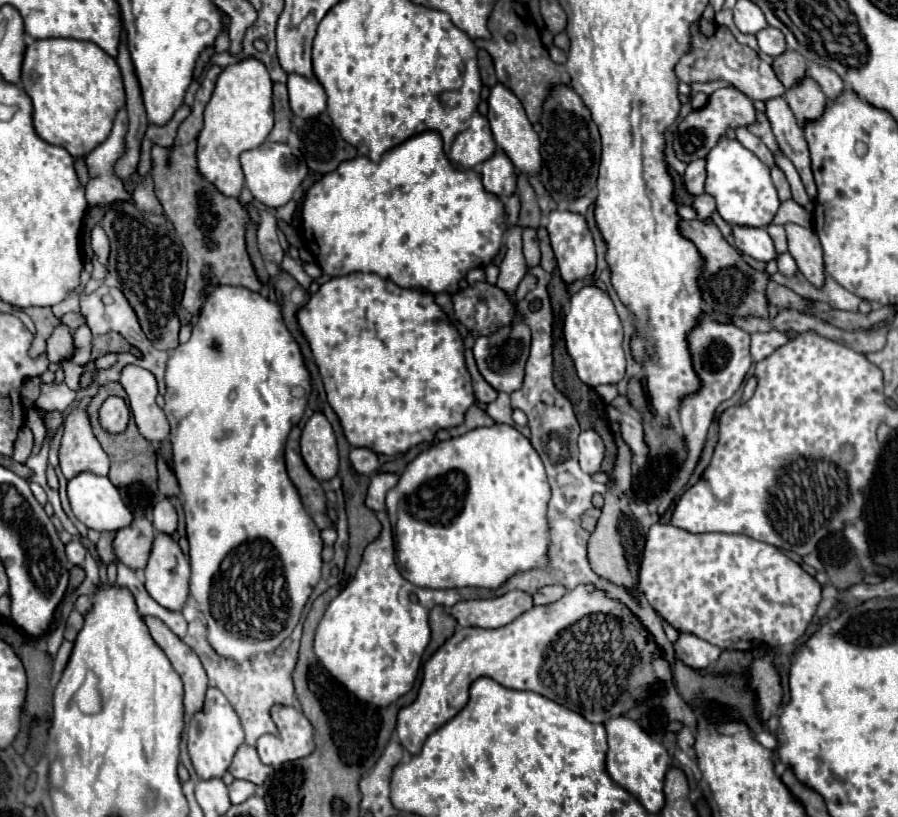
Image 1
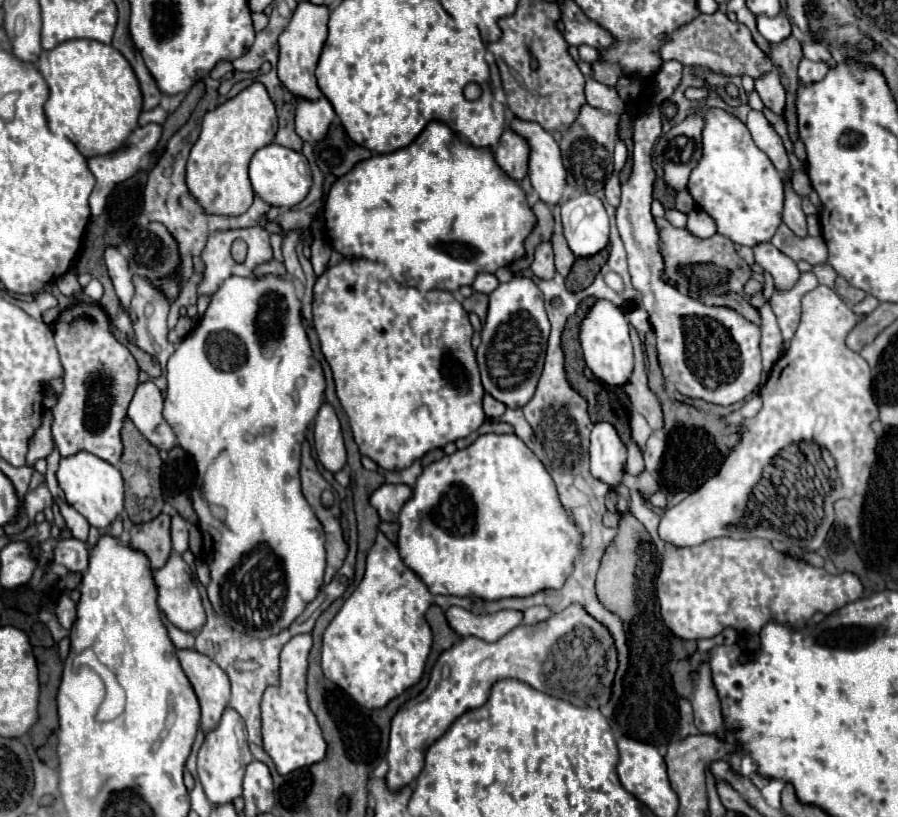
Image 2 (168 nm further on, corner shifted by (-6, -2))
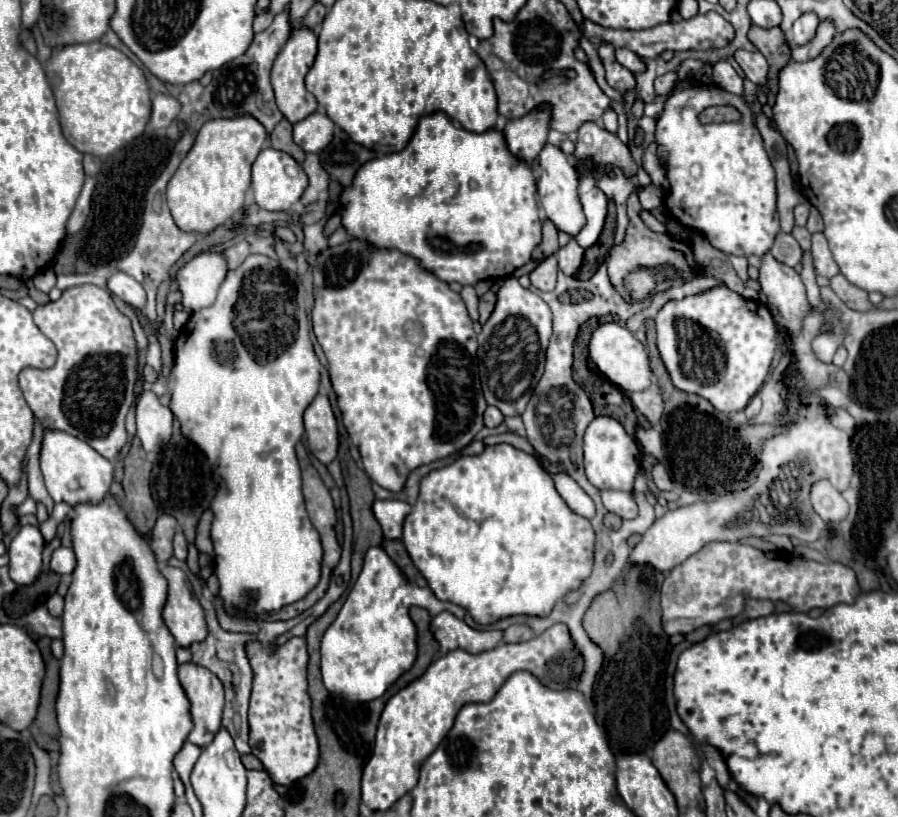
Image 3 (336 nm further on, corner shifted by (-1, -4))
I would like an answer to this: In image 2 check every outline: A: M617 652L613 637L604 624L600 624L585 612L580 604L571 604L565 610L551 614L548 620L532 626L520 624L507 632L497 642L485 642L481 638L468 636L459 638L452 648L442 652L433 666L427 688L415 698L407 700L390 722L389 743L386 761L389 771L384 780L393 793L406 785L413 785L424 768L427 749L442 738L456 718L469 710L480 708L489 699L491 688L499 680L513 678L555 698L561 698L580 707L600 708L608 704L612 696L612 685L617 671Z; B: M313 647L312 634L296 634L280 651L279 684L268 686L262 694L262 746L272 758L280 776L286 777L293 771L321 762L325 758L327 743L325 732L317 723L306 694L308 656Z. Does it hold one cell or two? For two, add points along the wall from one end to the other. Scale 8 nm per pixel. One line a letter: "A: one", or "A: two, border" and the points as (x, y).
A: one
B: one

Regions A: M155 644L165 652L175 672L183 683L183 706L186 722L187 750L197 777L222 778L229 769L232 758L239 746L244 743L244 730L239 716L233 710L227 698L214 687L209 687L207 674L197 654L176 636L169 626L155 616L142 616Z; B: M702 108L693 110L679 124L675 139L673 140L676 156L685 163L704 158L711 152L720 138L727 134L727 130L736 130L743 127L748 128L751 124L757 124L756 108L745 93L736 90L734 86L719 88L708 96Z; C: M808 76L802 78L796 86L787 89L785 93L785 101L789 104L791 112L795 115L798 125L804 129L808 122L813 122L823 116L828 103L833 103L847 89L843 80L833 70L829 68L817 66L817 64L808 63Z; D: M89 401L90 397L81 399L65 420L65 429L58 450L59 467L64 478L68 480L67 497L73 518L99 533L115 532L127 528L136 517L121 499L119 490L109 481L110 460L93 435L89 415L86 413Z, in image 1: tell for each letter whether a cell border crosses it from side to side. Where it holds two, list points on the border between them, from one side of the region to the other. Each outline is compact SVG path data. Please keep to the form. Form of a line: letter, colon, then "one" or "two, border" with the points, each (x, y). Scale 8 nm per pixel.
A: two, border (208, 686), (205, 690), (201, 708), (187, 718)
B: one
C: two, border (808, 74), (817, 84), (828, 102)
D: two, border (107, 477), (83, 470), (68, 481)

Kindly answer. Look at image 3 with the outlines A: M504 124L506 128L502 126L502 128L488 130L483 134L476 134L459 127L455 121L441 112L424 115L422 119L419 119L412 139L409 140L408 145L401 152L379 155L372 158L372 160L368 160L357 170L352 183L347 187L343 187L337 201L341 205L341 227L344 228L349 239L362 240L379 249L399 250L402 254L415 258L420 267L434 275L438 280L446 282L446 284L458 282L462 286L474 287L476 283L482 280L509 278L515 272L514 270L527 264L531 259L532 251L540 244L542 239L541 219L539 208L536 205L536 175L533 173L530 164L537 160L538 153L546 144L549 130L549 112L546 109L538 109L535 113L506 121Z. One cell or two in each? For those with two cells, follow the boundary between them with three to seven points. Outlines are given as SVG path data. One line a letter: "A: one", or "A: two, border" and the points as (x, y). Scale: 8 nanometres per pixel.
A: two, border (501, 128), (500, 130), (507, 149), (520, 160), (529, 164)

